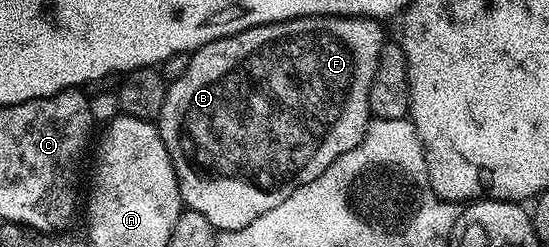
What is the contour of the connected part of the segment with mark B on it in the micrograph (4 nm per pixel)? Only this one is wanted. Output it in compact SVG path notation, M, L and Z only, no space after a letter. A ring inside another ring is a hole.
M312 16L310 18L291 18L287 22L270 22L264 26L254 26L248 30L218 38L194 51L189 60L189 68L185 68L185 73L177 76L177 80L173 80L168 85L165 104L157 119L159 135L169 152L171 162L175 165L175 174L179 177L179 191L183 197L184 207L201 212L201 216L205 216L216 231L236 230L245 228L245 224L253 224L253 220L257 220L257 216L265 216L265 212L269 212L269 208L277 208L277 204L281 204L281 200L285 200L285 196L289 196L294 190L301 188L301 184L309 184L313 180L317 180L317 176L321 176L321 172L325 172L325 168L329 168L329 164L333 164L333 160L337 160L345 152L349 152L353 148L357 148L357 144L361 144L361 140L367 132L367 126L373 120L369 98L356 98L353 93L347 98L299 98L299 90L295 90L295 82L291 82L291 98L287 98L287 94L283 94L283 86L279 86L279 74L315 74L315 70L311 70L311 66L315 66L315 62L311 62L311 50L319 50L319 46L315 46L315 42L323 42L323 38L319 38L323 29L320 19ZM287 38L291 38L291 54L295 54L295 58L291 58L291 62L295 62L295 66L299 66L299 70L291 70L291 62L287 62Z

